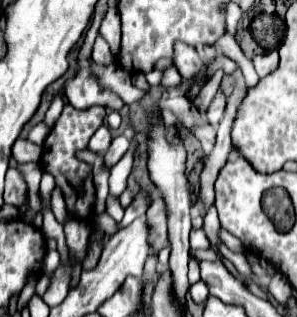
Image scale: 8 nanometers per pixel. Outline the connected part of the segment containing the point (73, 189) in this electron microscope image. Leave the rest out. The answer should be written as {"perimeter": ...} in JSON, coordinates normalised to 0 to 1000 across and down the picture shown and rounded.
{"perimeter":[[[219,331],[199,375],[178,388],[178,401],[172,401],[172,413],[152,438],[152,489],[138,495],[145,539],[158,539],[185,558],[192,590],[212,603],[226,666],[253,685],[300,685],[306,659],[313,659],[313,640],[320,640],[320,584],[313,584],[306,521],[266,508],[253,495],[253,476],[293,464],[306,426],[347,394],[354,363],[360,363],[360,350],[340,331],[313,331],[313,338],[279,344],[279,350],[266,350],[239,331]]]}

